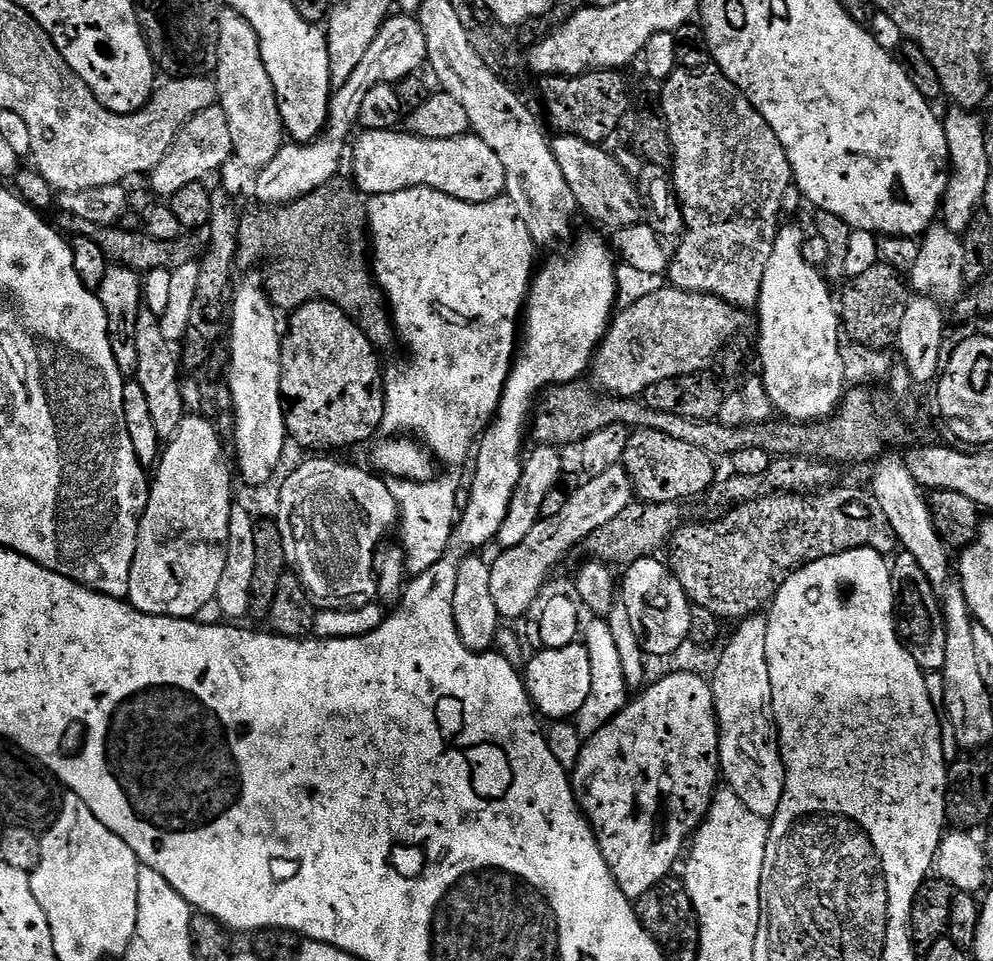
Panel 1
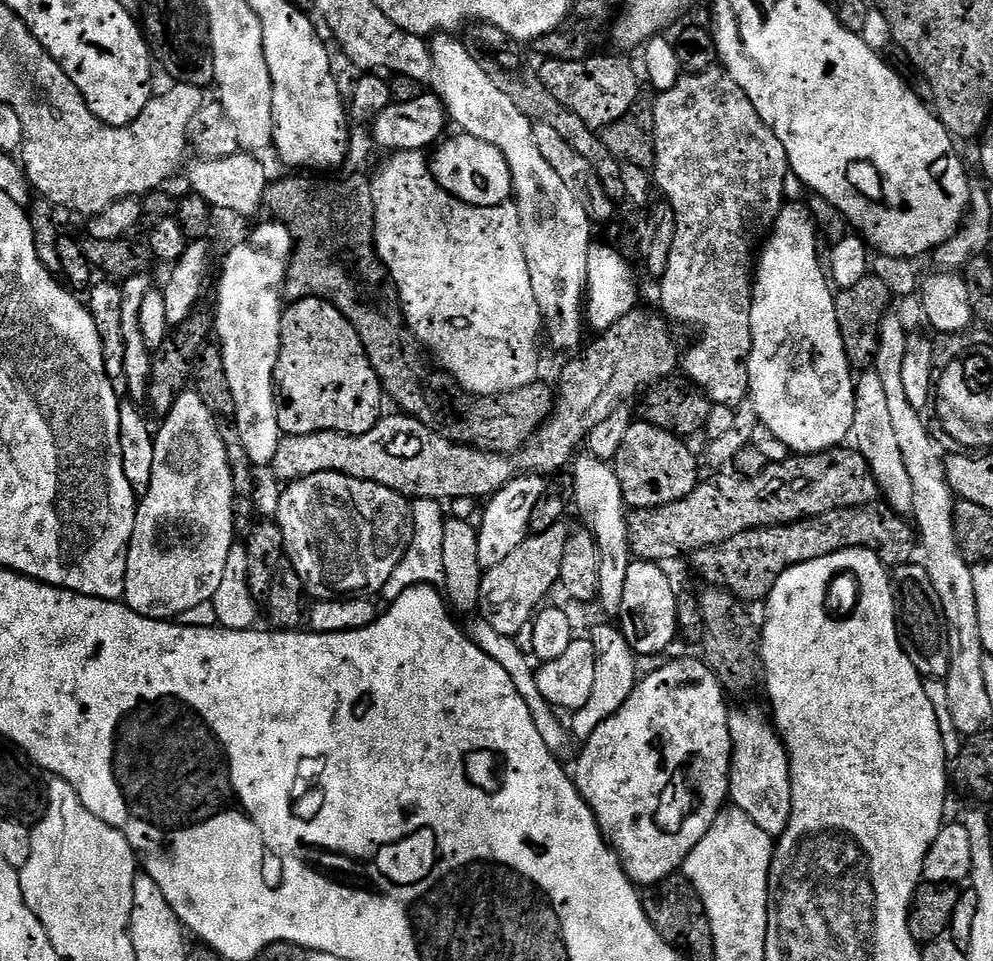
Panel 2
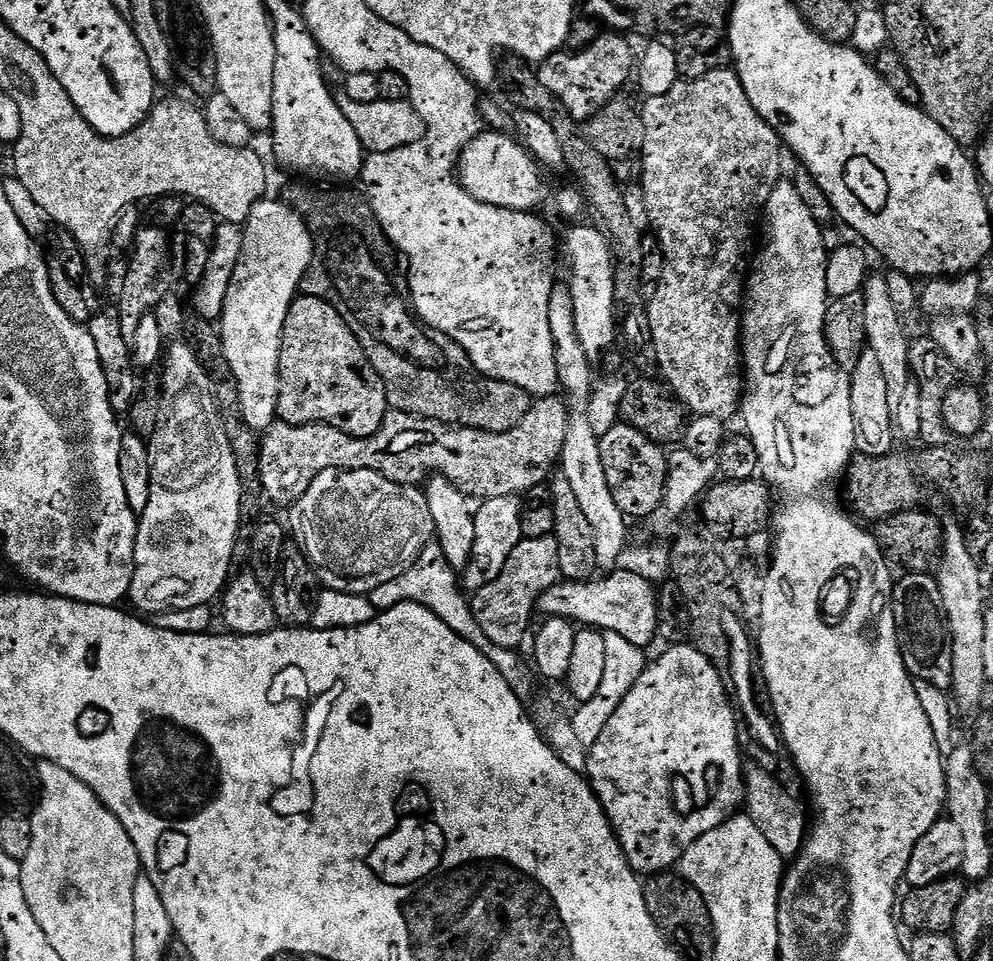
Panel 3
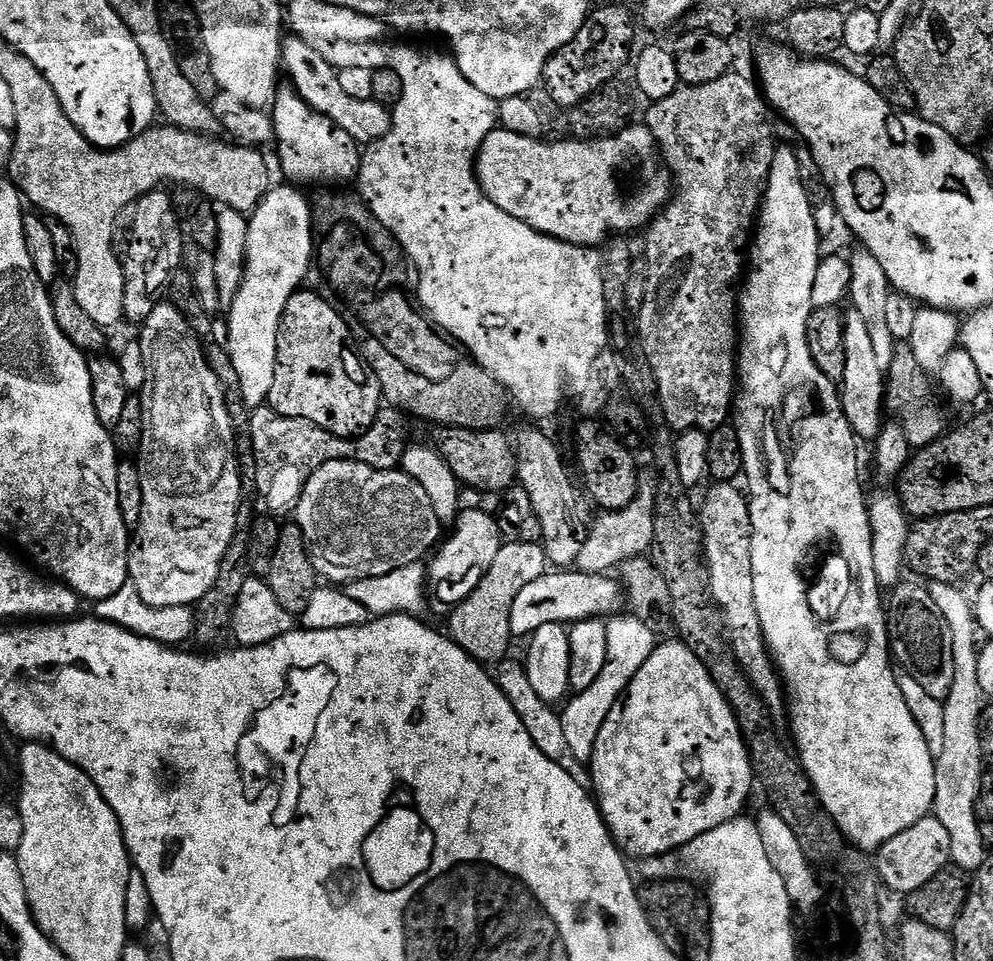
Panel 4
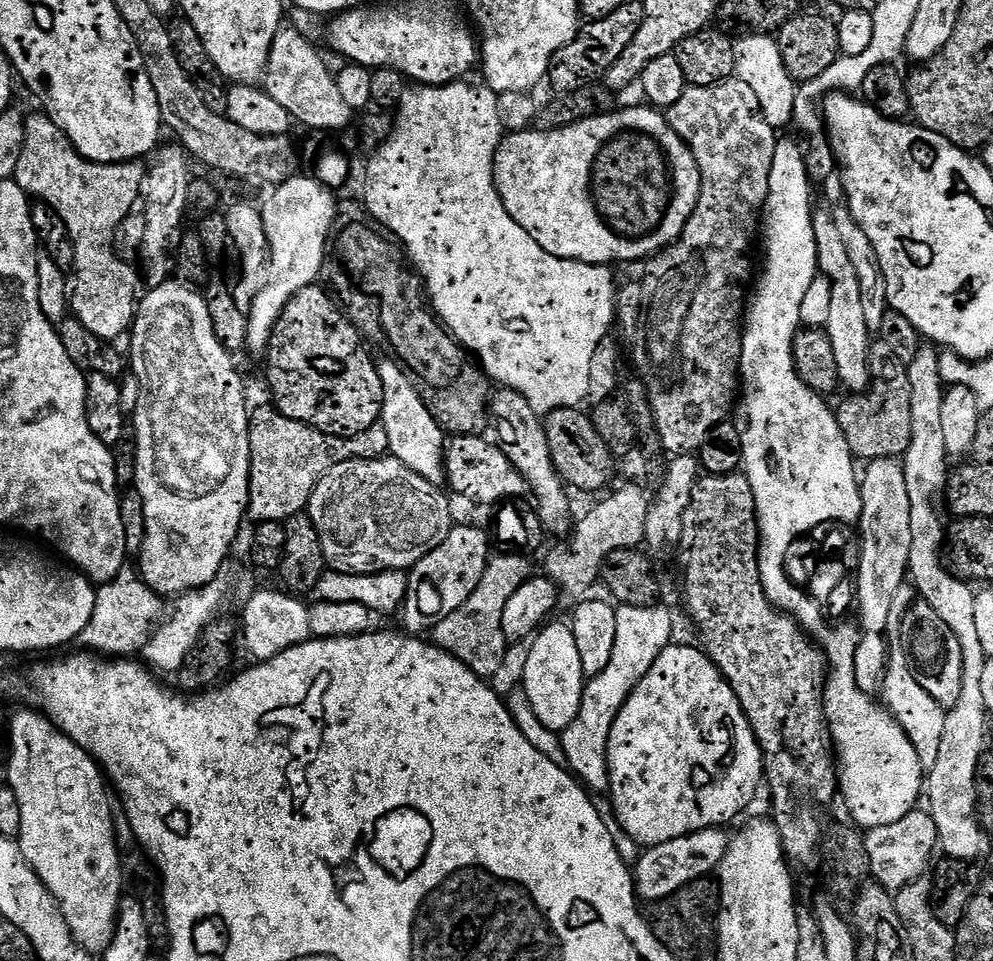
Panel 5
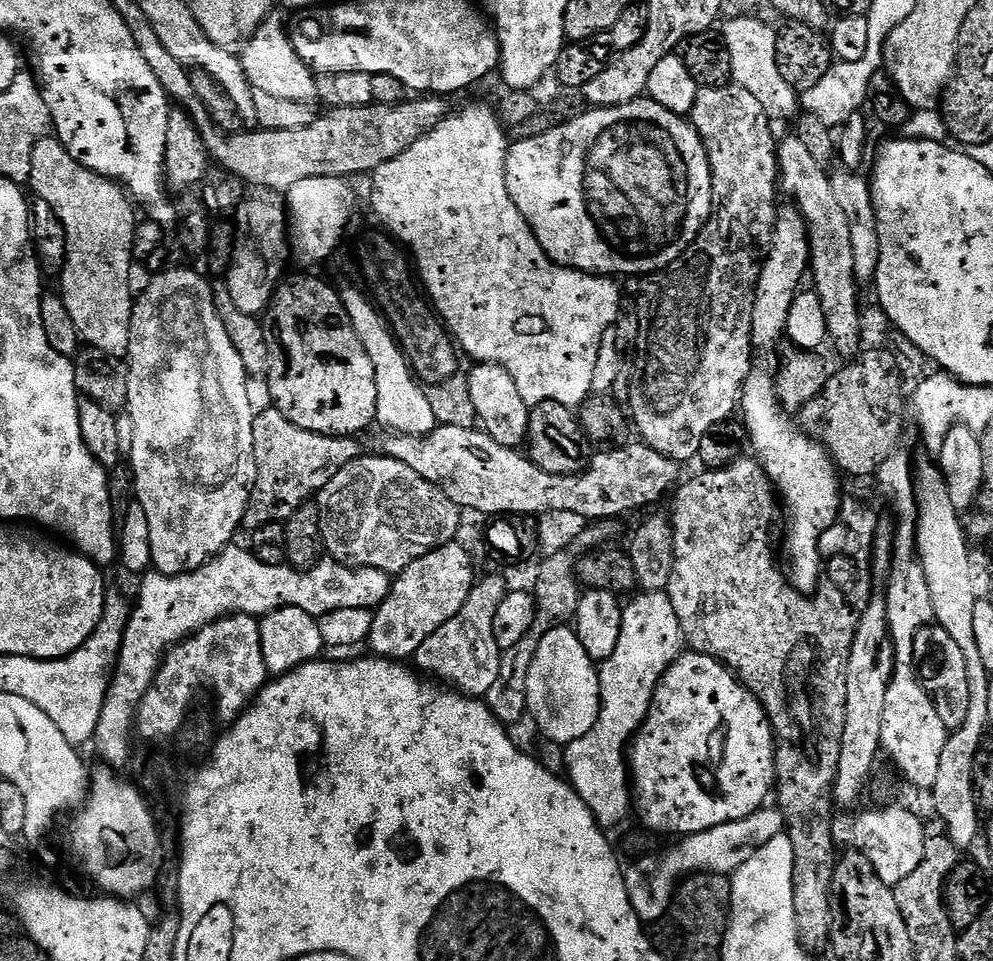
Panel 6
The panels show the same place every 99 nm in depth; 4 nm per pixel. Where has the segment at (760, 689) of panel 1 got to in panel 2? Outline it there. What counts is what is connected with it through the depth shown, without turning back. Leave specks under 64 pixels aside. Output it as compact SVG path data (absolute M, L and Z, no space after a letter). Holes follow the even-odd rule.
M758 705L733 707L728 713L732 739L732 783L730 800L741 808L767 836L783 836L792 818L792 771L788 752L780 733L770 723L770 716Z

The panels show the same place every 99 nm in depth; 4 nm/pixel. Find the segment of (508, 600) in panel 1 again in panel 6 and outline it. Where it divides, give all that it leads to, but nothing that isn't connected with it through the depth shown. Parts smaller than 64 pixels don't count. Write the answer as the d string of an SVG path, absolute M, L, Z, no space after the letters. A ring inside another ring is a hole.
M503 575L484 576L481 580L479 577L473 583L466 602L462 602L462 610L458 610L450 622L438 626L438 630L434 630L434 634L430 634L426 642L418 646L414 657L415 667L421 673L441 676L436 678L447 682L457 692L484 698L498 679L502 649L498 642L494 642L494 614L498 614L498 606L502 606L502 598L508 594Z

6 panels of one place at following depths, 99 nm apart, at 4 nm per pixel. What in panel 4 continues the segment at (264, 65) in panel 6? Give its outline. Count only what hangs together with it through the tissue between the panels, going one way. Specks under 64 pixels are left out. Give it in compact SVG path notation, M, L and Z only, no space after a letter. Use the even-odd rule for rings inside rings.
M294 34L283 37L282 68L287 79L288 76L292 79L291 87L295 89L301 99L313 111L322 114L342 130L346 130L346 134L350 134L350 138L354 138L357 144L371 146L392 129L392 113L385 105L374 99L349 98L338 83L337 69L328 64L326 58L322 58L322 54L317 54L313 48L306 46L306 42L302 42L302 38L298 38Z

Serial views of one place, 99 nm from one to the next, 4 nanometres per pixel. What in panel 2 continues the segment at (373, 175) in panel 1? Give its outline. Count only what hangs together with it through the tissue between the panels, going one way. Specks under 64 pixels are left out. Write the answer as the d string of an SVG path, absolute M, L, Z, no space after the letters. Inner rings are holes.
M456 134L453 140L447 140L435 149L436 157L431 157L430 167L439 184L455 200L475 208L493 208L513 199L510 166L506 164L506 158L502 150L498 150L498 146L490 146L490 142L482 142L463 134Z

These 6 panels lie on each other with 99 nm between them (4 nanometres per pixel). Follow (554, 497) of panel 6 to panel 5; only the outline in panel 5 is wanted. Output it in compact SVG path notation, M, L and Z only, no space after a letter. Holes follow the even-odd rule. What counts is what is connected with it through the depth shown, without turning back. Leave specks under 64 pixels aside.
M483 435L452 436L444 449L444 471L446 484L460 496L476 504L499 505L505 500L523 497L529 491L524 475L512 465L510 458L492 442L487 444Z

